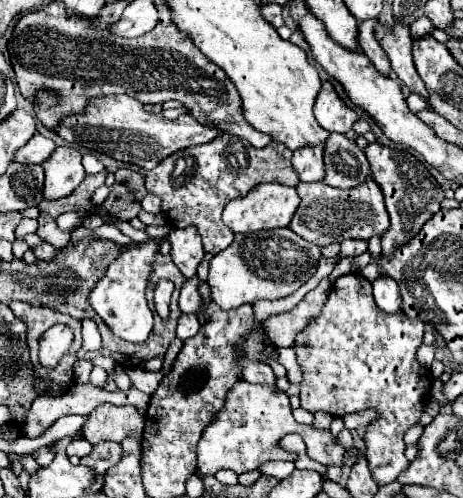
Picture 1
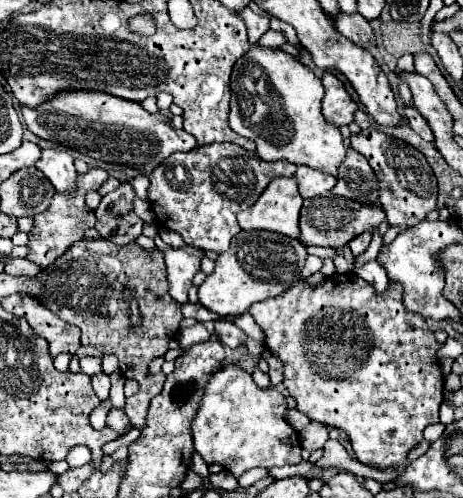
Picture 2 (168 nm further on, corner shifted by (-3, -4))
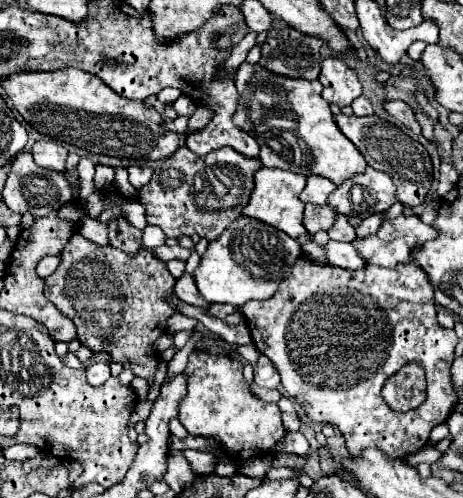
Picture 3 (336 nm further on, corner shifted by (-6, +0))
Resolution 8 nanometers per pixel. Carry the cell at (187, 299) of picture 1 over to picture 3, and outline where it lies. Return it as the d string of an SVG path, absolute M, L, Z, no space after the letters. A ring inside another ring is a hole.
M214 303L208 309L208 313L214 315L214 317L218 317L218 319L224 319L226 315L232 315L236 311L238 311L238 307L236 305L228 305L228 303Z

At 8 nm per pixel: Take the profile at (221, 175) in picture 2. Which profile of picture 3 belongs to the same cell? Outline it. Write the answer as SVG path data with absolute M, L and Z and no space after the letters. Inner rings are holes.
M180 147L174 157L162 159L154 165L154 173L148 185L140 189L140 203L146 209L148 225L160 227L166 237L180 237L198 233L200 237L214 241L220 233L242 215L244 205L252 193L252 177L262 167L258 159L240 157L232 149L218 149L206 157L198 157L188 147ZM196 177L202 177L202 187L194 185Z

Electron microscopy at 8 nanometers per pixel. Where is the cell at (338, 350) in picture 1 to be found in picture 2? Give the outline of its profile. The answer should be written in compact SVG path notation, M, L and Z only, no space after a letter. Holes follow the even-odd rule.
M335 273L323 285L319 285L315 289L307 287L303 281L299 281L297 285L293 285L293 289L287 289L285 293L281 293L281 297L273 297L273 301L259 301L259 303L251 305L249 313L253 315L257 325L267 335L265 345L285 363L285 381L283 383L289 389L289 395L297 401L297 409L313 421L321 421L329 427L337 427L337 429L345 431L349 435L349 441L351 441L357 461L361 461L363 465L369 465L379 471L397 467L401 461L407 459L409 449L423 441L423 429L427 425L439 421L439 407L443 403L443 375L441 375L441 367L439 367L435 353L441 347L441 343L435 341L433 331L427 327L423 317L405 313L405 307L401 305L401 285L391 283L391 287L381 297L377 297L373 293L373 287L367 281L363 281L361 277L357 277L355 273Z

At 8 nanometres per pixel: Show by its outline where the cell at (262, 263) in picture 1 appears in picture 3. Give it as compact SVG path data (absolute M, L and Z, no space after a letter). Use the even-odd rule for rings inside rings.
M240 215L216 241L208 243L208 249L194 271L194 281L206 301L240 307L244 301L272 297L300 253L300 245L286 233L276 231L258 219Z

